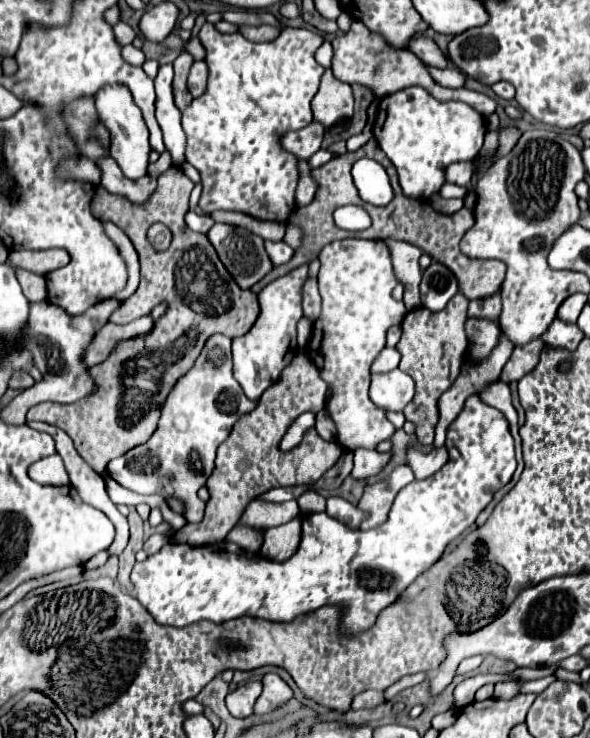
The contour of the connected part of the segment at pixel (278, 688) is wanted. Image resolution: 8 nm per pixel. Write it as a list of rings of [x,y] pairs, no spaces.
[[[276,673],[264,675],[262,683],[264,683],[264,691],[254,705],[256,715],[272,713],[274,709],[280,709],[282,705],[286,705],[292,699],[292,689]]]

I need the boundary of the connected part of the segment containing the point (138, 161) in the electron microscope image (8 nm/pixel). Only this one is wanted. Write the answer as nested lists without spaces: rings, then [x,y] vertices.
[[[108,85],[106,89],[102,89],[102,93],[98,93],[98,97],[94,99],[100,121],[106,125],[108,133],[110,133],[110,155],[116,159],[116,163],[120,165],[120,169],[126,173],[128,179],[142,179],[148,175],[148,157],[150,157],[150,141],[148,141],[148,129],[146,123],[142,121],[142,113],[140,109],[134,105],[130,91],[122,89],[122,85]]]

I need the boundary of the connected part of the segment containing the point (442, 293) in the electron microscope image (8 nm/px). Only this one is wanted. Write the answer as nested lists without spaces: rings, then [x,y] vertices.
[[[432,263],[424,273],[422,273],[422,283],[420,283],[420,297],[422,305],[440,311],[448,305],[448,301],[458,293],[458,279],[454,273],[442,265],[442,263]]]

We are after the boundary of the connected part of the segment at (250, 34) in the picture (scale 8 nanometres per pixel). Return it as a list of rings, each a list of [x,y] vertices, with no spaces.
[[[238,25],[238,31],[250,41],[274,41],[282,29],[276,25]]]

